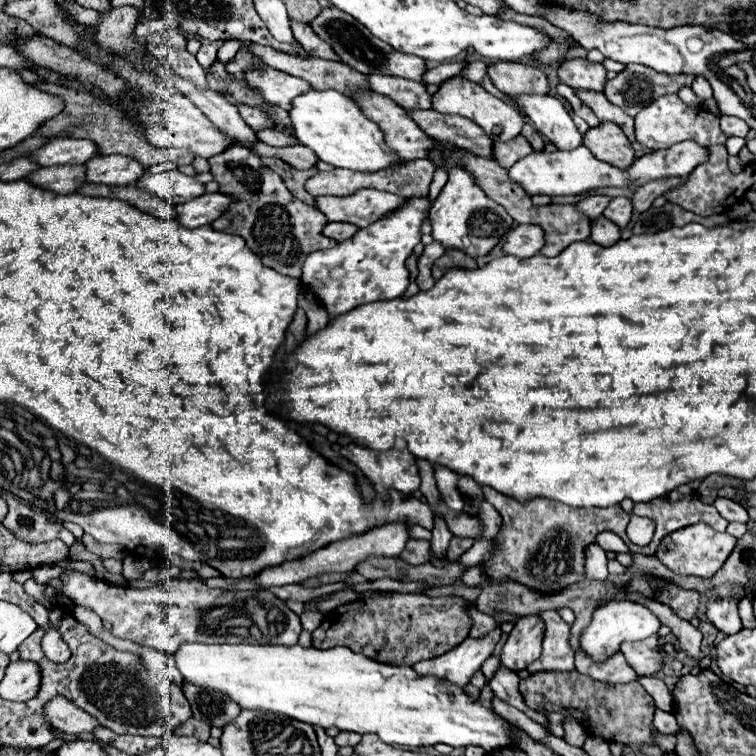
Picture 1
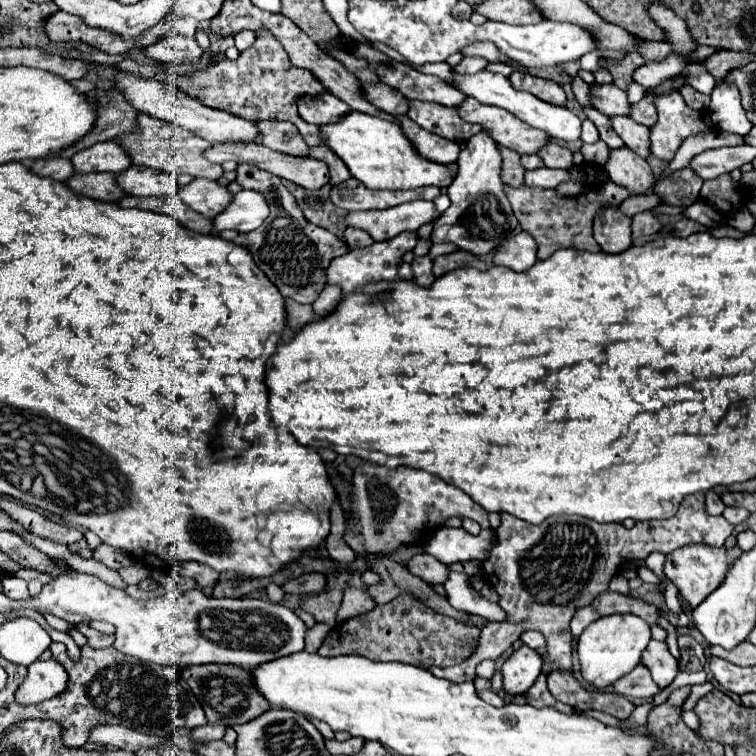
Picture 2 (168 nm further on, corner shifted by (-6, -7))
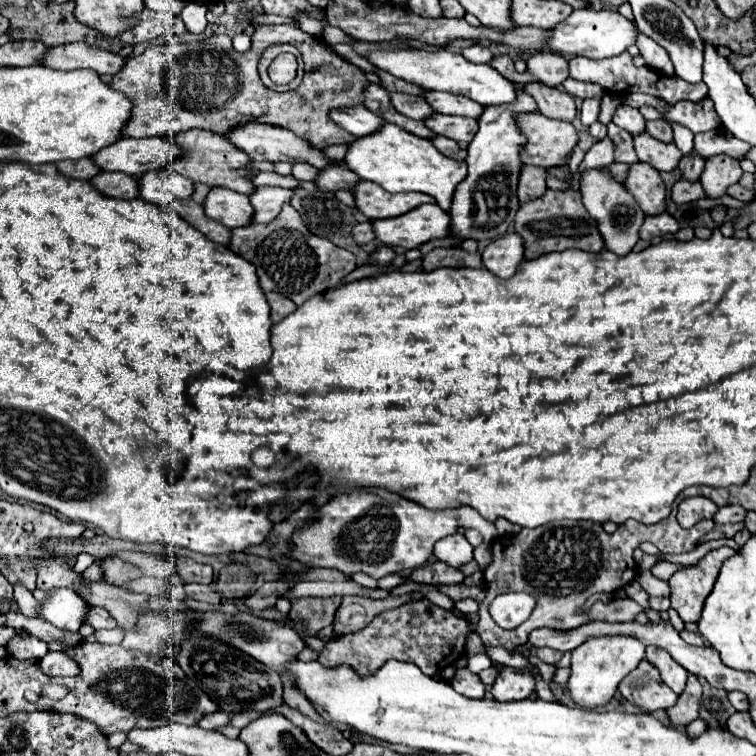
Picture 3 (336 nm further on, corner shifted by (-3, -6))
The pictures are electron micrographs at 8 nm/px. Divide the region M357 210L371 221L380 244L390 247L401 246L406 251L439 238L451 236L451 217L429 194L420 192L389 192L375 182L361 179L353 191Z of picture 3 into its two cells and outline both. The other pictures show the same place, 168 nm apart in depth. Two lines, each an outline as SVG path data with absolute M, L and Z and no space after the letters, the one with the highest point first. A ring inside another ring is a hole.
M361 179L353 191L357 210L367 221L396 218L423 204L436 203L429 194L420 192L389 192L375 182Z
M438 203L420 205L415 210L410 210L407 214L396 218L371 220L371 224L380 244L390 247L401 246L406 251L418 249L426 242L451 236L450 213L442 210Z

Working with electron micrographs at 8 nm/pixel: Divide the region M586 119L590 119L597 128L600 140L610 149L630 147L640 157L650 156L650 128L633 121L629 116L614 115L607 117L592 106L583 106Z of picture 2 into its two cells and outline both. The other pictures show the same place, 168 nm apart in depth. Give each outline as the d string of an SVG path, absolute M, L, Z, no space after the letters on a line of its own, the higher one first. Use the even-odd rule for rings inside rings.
M583 106L582 110L585 112L586 119L590 119L595 124L600 135L600 140L604 141L610 149L624 146L621 136L613 130L610 117L603 115L602 111L594 109L592 106Z
M614 115L610 120L624 146L630 147L640 157L650 156L650 128L633 121L629 116Z

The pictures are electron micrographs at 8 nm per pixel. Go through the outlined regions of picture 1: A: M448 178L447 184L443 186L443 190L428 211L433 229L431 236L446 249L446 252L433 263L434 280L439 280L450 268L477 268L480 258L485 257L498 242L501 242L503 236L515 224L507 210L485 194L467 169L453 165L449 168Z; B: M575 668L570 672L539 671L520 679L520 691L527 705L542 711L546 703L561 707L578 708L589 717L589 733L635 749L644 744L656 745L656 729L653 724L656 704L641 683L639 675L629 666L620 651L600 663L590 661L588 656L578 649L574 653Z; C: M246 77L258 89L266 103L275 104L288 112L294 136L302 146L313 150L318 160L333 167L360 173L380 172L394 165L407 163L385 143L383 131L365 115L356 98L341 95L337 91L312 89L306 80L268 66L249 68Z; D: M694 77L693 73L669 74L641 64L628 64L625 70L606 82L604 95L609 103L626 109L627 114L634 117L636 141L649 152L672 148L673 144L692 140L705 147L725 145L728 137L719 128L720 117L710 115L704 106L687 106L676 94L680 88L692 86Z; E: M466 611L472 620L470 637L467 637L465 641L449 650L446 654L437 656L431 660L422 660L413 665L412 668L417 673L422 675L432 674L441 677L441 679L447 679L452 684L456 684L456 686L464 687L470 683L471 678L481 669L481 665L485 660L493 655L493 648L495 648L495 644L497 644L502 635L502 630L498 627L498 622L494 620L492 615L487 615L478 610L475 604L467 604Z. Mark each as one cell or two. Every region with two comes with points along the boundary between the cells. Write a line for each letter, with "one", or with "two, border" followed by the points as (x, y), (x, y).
A: two, border (446, 249), (451, 247), (461, 249), (478, 260)
B: two, border (574, 669), (606, 683), (637, 681)
C: two, border (311, 89), (298, 95), (291, 102), (291, 108), (288, 113)
D: two, border (675, 93), (658, 96), (645, 105), (634, 117)
E: two, border (497, 627), (478, 638), (470, 637)

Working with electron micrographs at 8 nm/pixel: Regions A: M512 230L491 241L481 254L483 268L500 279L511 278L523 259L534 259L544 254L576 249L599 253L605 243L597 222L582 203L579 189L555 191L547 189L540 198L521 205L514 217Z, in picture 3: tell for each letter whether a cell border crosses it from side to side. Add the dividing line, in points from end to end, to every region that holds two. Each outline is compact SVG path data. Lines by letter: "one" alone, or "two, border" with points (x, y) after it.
A: two, border (513, 232), (517, 233), (522, 240), (522, 254), (525, 258)

